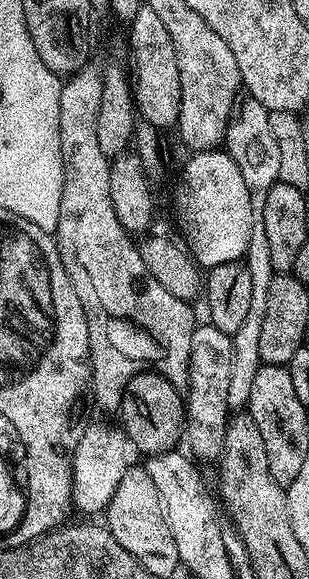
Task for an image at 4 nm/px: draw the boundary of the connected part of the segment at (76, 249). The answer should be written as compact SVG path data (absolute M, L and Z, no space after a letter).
M87 66L81 72L74 73L63 83L62 93L60 94L60 146L62 147L62 165L64 166L64 190L60 194L60 222L58 229L53 232L54 243L58 245L58 253L62 259L64 270L80 298L80 302L86 311L86 321L88 322L88 334L90 335L90 383L93 388L92 398L100 398L97 407L101 411L117 413L122 407L122 395L120 386L126 386L126 381L133 376L136 369L134 367L137 360L154 360L152 366L147 366L145 371L158 372L168 382L185 386L190 383L190 339L196 327L194 312L187 301L176 298L148 274L148 266L144 266L144 258L138 252L138 244L133 240L131 233L127 232L124 226L120 226L120 218L116 218L116 210L112 210L112 194L108 194L108 174L110 173L110 160L100 150L100 141L96 139L96 114L100 114L100 90L102 89L102 73L96 67Z

